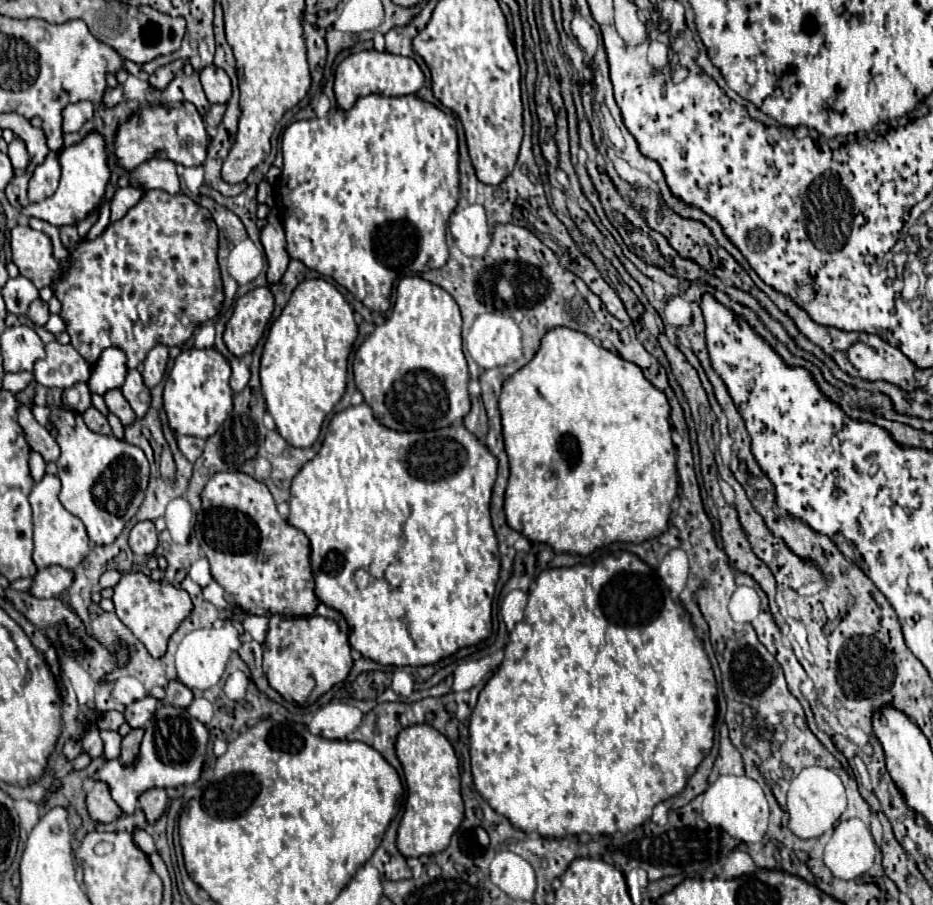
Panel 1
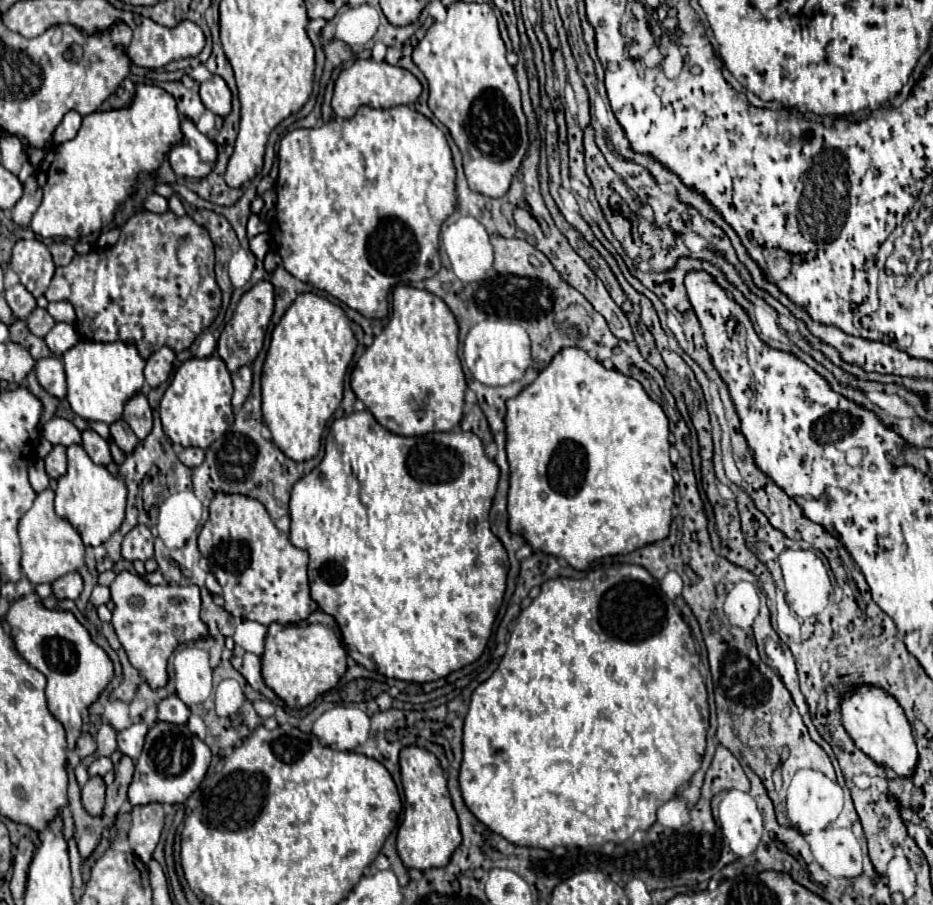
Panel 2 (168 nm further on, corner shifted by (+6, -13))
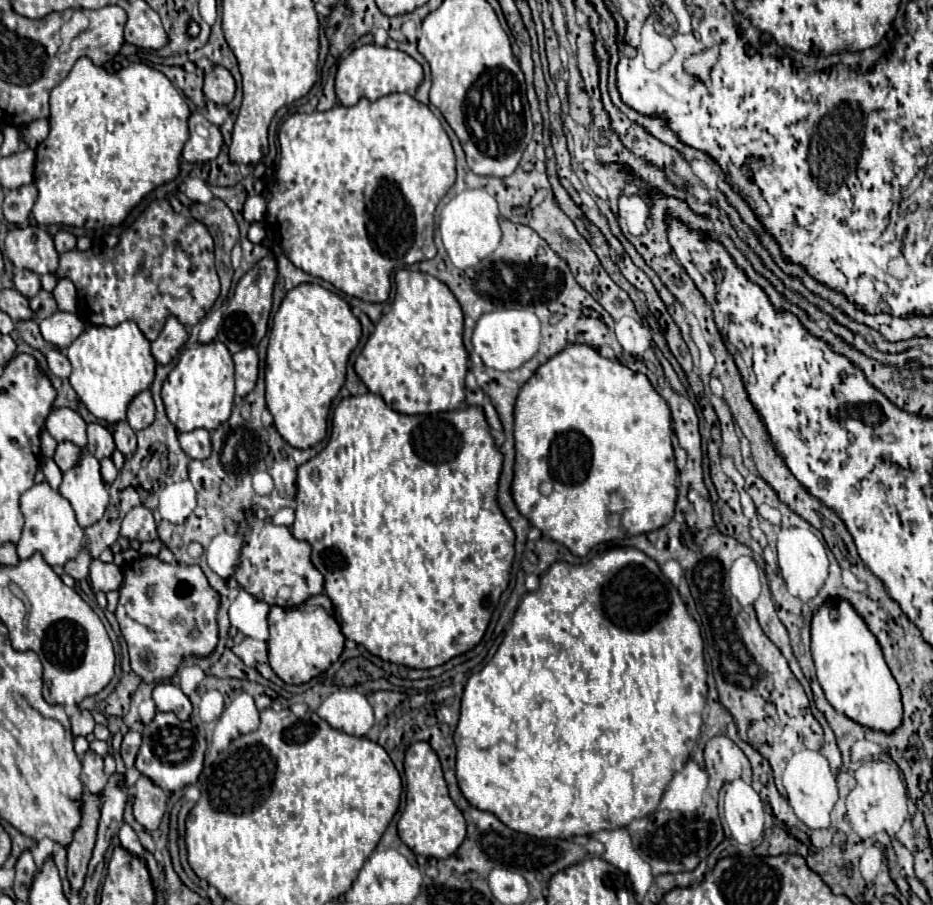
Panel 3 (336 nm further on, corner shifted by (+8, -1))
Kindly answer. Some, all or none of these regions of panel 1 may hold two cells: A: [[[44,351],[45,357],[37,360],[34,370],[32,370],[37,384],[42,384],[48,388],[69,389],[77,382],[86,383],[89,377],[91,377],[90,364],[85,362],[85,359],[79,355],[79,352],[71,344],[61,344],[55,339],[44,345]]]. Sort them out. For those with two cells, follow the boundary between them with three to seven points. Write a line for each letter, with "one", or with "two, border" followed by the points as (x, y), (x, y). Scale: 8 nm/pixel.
A: one

